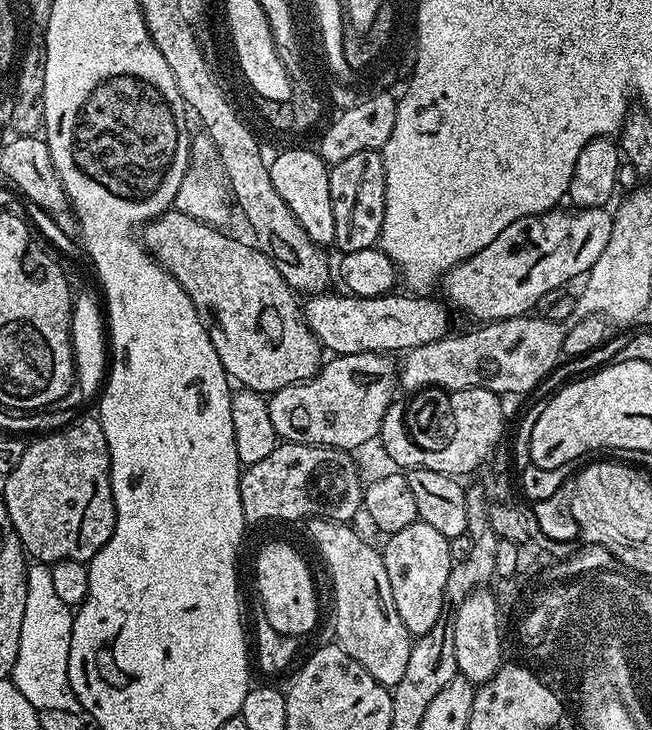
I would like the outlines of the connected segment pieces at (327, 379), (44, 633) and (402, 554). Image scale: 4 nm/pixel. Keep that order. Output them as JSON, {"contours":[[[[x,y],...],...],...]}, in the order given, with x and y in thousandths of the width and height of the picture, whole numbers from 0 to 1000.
{"contours":[[[[557,482],[555,485],[537,485],[535,488],[511,486],[509,495],[492,500],[491,508],[472,521],[459,521],[456,526],[439,529],[433,534],[416,538],[410,544],[411,560],[414,562],[414,578],[420,578],[420,589],[431,604],[451,608],[488,608],[500,614],[526,614],[529,616],[548,616],[557,608],[564,608],[578,601],[586,584],[586,573],[592,573],[592,562],[604,552],[606,537],[610,537],[610,499],[600,486],[587,482]]],[[[52,770],[41,786],[40,837],[34,847],[28,900],[18,914],[17,933],[57,974],[98,973],[123,978],[124,963],[104,932],[107,875],[112,873],[112,834],[83,808],[80,779]]],[[[646,715],[623,721],[623,726],[610,726],[594,736],[586,745],[586,760],[592,775],[592,788],[598,790],[598,808],[604,808],[604,830],[610,830],[610,847],[623,858],[623,863],[635,874],[653,868],[683,842],[684,792],[690,792],[695,770],[690,764],[689,738]]]]}

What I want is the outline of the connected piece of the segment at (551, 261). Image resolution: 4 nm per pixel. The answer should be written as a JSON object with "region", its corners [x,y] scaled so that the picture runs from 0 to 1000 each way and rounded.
{"region":[[[926,285],[859,289],[842,288],[782,304],[752,337],[692,367],[678,379],[686,415],[695,423],[707,422],[730,441],[781,438],[814,429],[839,400],[851,401],[859,397],[851,395],[874,388],[882,378],[900,375],[936,332],[940,292]]]}

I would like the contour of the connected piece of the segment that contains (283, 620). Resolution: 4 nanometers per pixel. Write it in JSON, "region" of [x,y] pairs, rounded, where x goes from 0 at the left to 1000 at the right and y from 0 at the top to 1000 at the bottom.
{"region":[[[411,745],[393,762],[393,805],[399,810],[403,848],[440,871],[465,874],[485,855],[491,833],[485,829],[485,800],[466,762],[442,745]]]}

